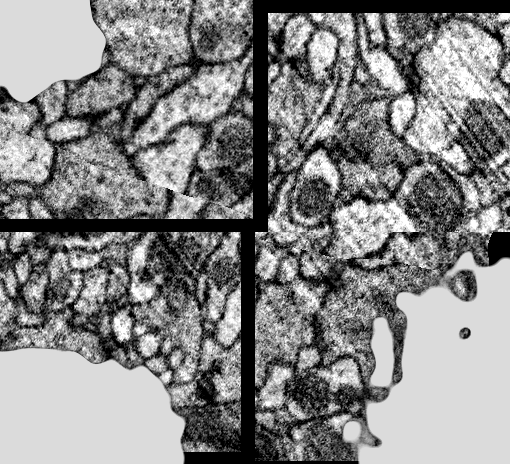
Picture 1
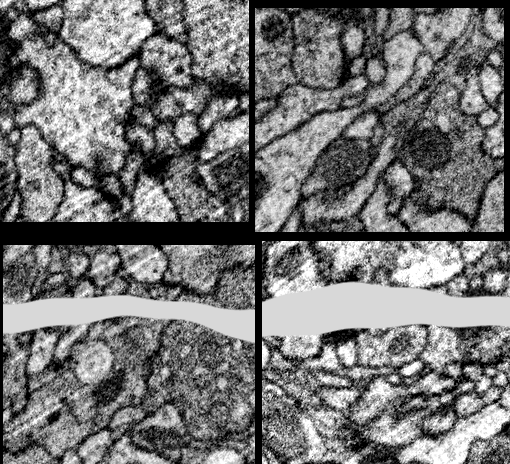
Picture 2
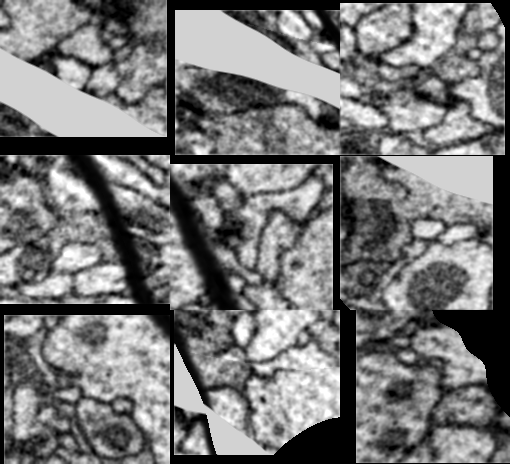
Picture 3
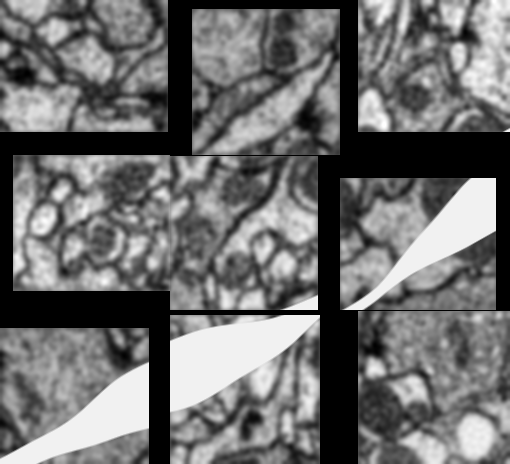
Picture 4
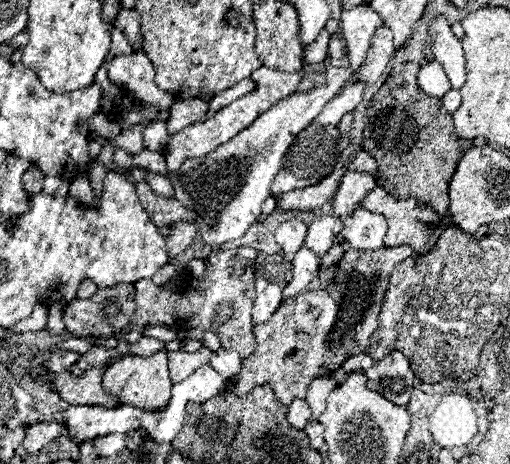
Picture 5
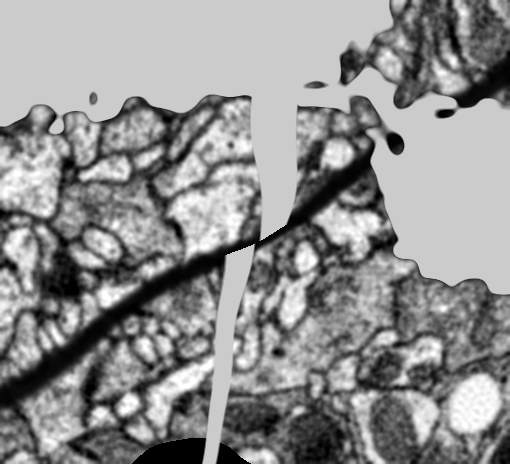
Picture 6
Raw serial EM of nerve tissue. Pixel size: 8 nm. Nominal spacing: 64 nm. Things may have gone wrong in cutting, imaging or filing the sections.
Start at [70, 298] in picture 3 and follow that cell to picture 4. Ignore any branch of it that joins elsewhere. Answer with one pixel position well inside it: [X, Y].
[310, 272]

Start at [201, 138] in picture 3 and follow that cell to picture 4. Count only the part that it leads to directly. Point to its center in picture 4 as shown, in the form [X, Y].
[383, 412]

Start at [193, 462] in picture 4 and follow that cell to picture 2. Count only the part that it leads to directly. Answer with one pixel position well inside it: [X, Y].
[106, 372]

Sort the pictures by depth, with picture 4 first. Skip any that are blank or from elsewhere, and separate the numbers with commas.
4, 1, 6, 2, 5, 3

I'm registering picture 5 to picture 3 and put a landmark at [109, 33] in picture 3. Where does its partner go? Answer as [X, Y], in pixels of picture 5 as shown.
[187, 341]

